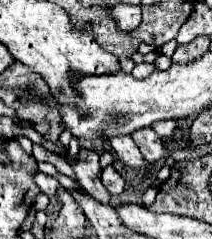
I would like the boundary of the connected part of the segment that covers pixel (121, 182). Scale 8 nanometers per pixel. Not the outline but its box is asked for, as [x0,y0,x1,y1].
[101,166,126,196]

